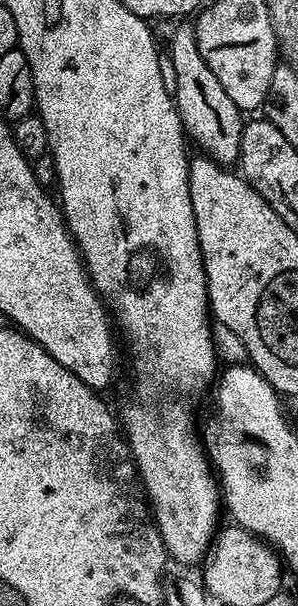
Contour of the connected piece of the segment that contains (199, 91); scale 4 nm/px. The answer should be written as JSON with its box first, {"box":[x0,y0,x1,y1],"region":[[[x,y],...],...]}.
{"box":[168,23,244,166],"region":[[[178,23],[174,34],[170,37],[168,56],[172,59],[172,67],[176,67],[176,89],[172,96],[178,107],[182,120],[182,128],[189,140],[199,145],[201,152],[211,157],[220,165],[233,166],[238,160],[240,143],[242,142],[242,126],[244,113],[228,99],[224,87],[212,75],[208,63],[204,63],[204,55],[200,55],[200,47],[196,47],[196,35],[193,24]]]}

